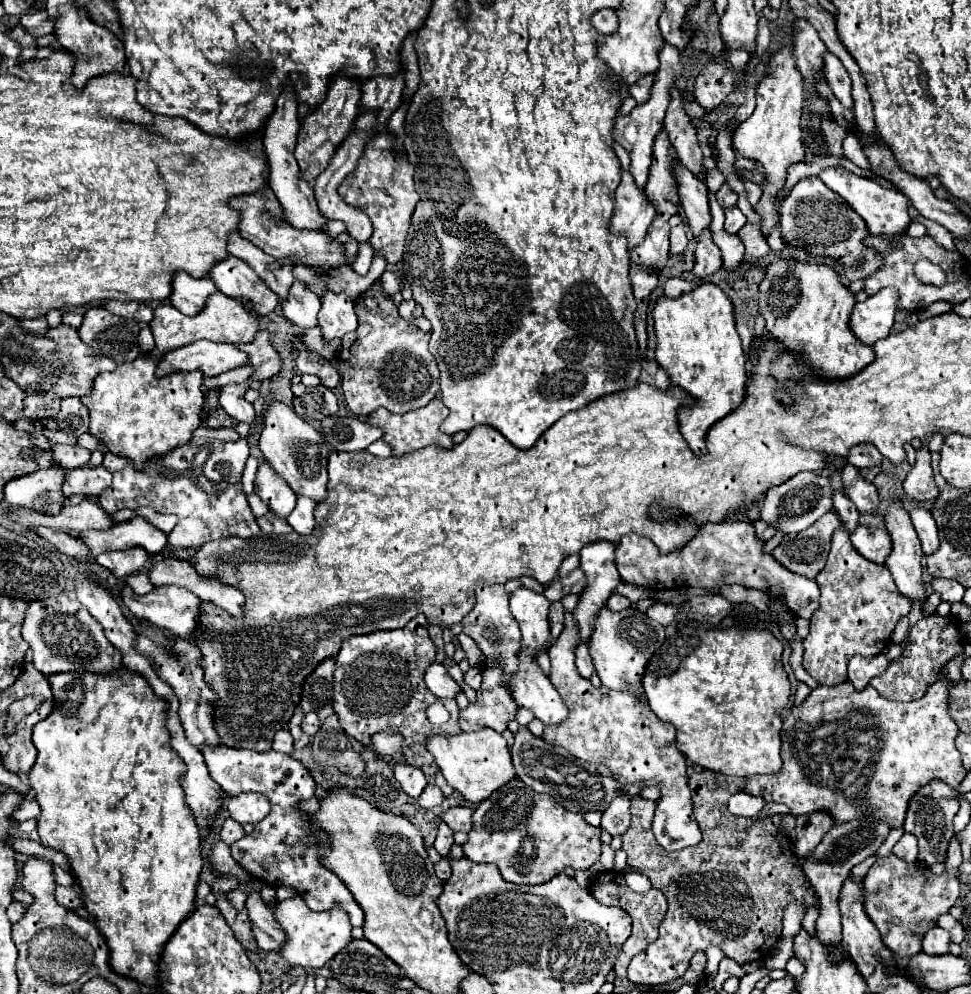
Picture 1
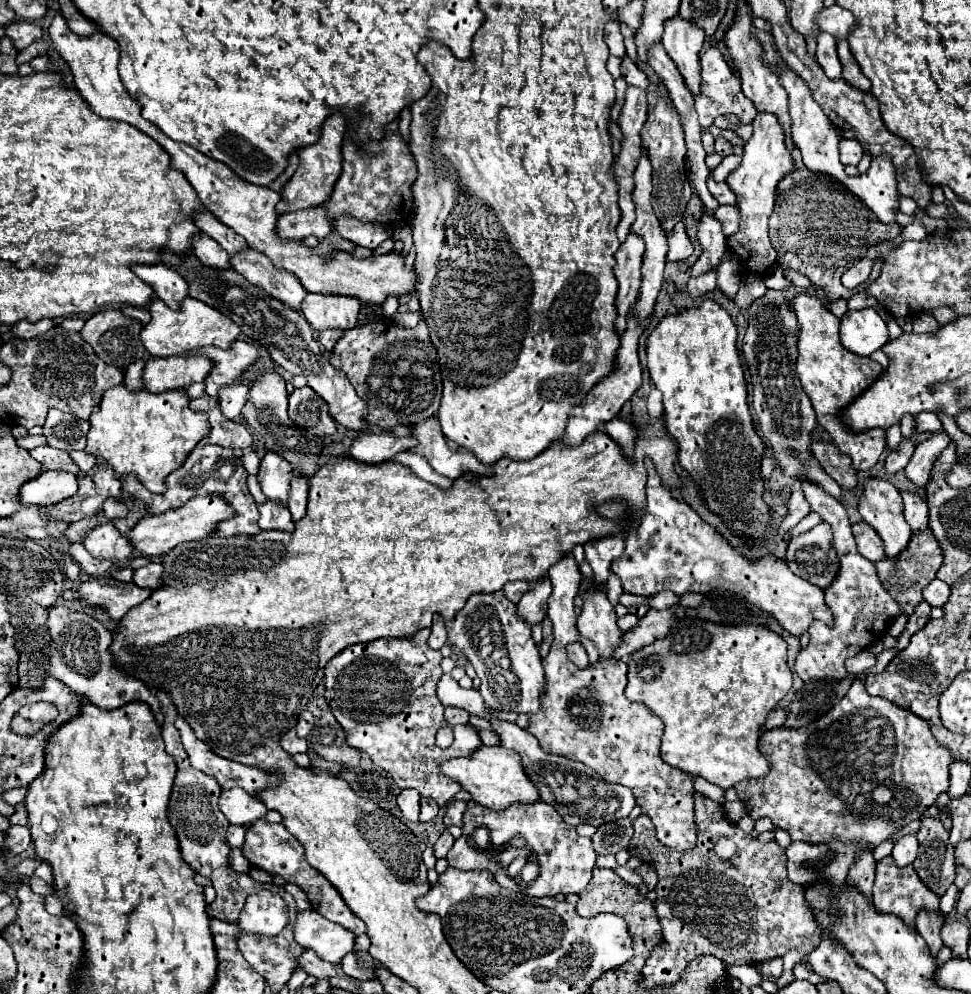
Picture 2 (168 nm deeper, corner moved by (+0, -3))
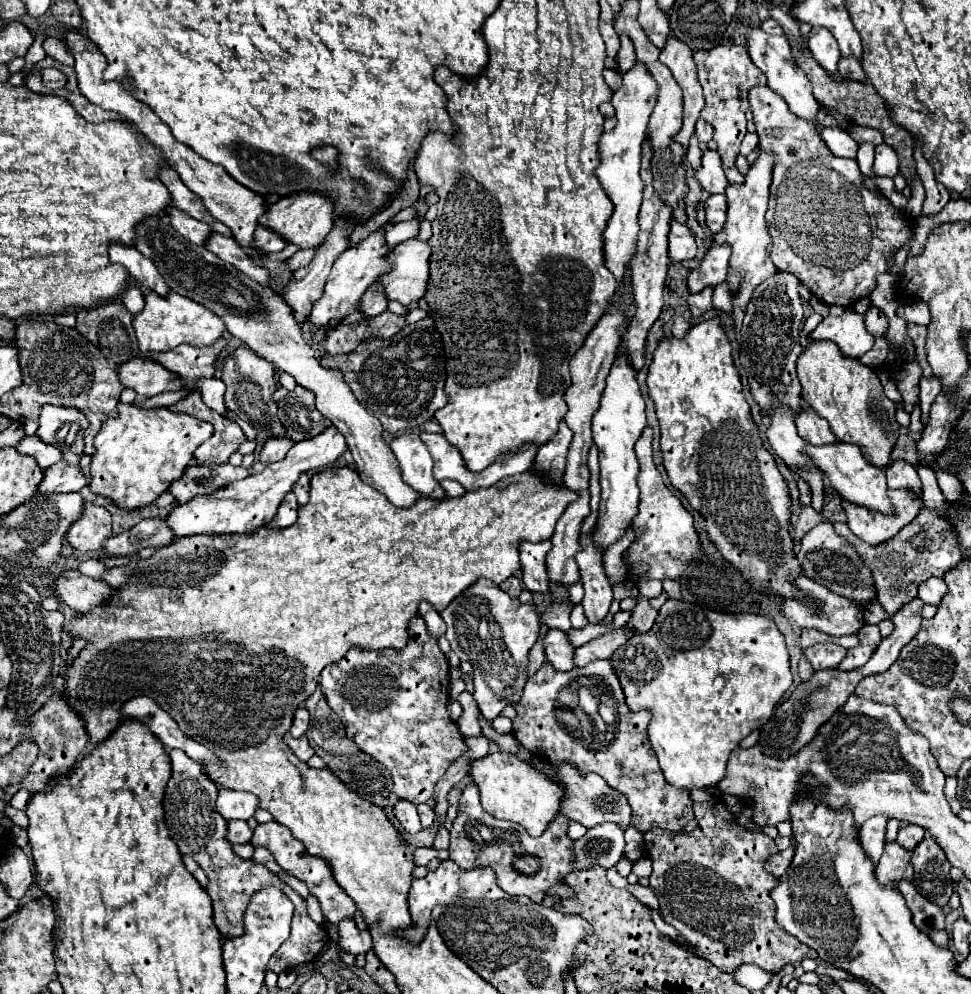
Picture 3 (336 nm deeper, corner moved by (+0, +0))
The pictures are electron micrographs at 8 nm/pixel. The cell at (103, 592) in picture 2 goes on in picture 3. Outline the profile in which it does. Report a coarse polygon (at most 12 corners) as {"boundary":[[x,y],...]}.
{"boundary":[[63,571],[55,593],[85,615],[111,601],[115,589],[79,571]]}

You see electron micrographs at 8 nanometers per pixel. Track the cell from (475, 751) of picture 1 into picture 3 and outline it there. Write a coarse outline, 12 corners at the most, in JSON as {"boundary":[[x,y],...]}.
{"boundary":[[509,753],[469,763],[483,809],[539,837],[563,789]]}

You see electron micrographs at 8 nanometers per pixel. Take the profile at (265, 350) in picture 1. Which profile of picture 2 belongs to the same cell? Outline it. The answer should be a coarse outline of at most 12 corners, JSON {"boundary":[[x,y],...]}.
{"boundary":[[235,340],[227,350],[205,348],[213,362],[205,392],[237,382],[257,360],[255,346]]}

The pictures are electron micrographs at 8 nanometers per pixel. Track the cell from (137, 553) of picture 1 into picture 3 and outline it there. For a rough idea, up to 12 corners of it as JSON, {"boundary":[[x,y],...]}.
{"boundary":[[85,503],[67,541],[93,553],[111,537],[111,513]]}

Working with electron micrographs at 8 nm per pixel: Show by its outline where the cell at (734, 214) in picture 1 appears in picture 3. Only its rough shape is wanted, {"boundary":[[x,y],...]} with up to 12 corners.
{"boundary":[[709,195],[705,201],[707,227],[719,233],[727,221],[725,195]]}

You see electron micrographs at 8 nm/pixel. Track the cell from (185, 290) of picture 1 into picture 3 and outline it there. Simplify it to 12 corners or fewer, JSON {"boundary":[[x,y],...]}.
{"boundary":[[113,243],[111,263],[123,265],[143,289],[169,293],[163,275],[135,247]]}

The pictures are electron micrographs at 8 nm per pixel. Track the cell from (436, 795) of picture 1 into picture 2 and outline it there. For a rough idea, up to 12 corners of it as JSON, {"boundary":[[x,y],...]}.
{"boundary":[[421,798],[421,822],[433,820],[439,806],[431,798]]}

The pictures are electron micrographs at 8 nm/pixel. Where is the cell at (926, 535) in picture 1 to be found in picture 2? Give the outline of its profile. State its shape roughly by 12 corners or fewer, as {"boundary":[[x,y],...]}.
{"boundary":[[901,490],[905,520],[913,530],[927,528],[927,502]]}

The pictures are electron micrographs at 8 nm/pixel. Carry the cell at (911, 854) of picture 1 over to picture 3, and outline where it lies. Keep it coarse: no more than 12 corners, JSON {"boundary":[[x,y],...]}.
{"boundary":[[917,825],[899,829],[897,843],[913,851],[925,829]]}

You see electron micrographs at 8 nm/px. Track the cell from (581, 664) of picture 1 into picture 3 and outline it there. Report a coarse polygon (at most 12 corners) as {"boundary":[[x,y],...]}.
{"boundary":[[551,629],[545,637],[547,661],[569,671],[575,647],[567,633]]}

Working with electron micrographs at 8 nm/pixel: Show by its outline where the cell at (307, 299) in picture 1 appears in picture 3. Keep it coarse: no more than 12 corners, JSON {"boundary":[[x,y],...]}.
{"boundary":[[211,233],[207,245],[219,259],[269,285],[269,271],[233,239]]}

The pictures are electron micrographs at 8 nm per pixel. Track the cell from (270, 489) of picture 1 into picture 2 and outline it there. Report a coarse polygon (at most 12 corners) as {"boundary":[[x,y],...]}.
{"boundary":[[263,456],[257,478],[269,500],[287,504],[291,464]]}

